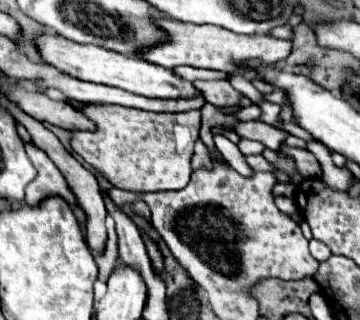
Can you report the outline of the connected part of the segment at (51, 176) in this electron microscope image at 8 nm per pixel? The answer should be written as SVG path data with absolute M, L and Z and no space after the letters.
M24 142L24 146L26 146L26 154L28 154L30 162L38 170L38 176L26 188L24 202L30 204L30 206L36 206L40 200L44 200L48 196L62 196L74 208L74 214L76 214L78 222L84 224L84 212L76 206L74 194L68 190L64 176L54 166L54 162L48 158L48 154L44 154L42 150L38 150L32 142Z

